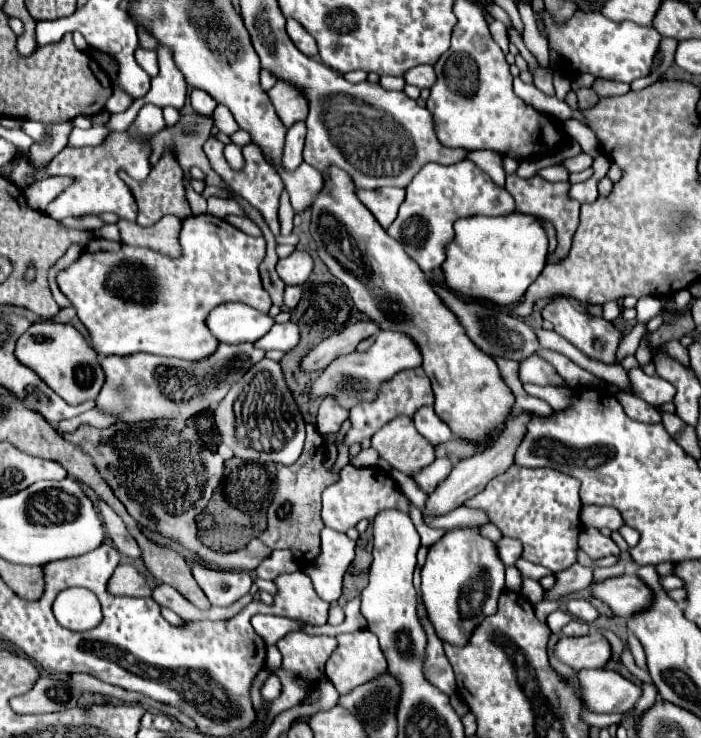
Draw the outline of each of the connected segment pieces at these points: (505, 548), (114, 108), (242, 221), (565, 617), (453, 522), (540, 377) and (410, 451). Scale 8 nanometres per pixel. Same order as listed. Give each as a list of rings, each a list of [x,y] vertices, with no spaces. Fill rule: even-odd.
[[[502,537],[496,545],[498,545],[500,559],[504,559],[504,565],[516,565],[516,561],[522,555],[522,543],[512,537]]]
[[[114,87],[114,95],[106,101],[106,111],[108,113],[122,113],[122,111],[126,111],[130,107],[130,103],[132,103],[132,99],[124,91]]]
[[[227,215],[225,219],[237,229],[252,236],[262,236],[260,228],[254,224],[248,217],[236,217],[235,215]]]
[[[552,611],[550,615],[548,615],[548,619],[546,619],[546,623],[548,623],[548,627],[552,629],[552,633],[558,633],[560,635],[560,631],[562,631],[562,627],[570,621],[572,617],[568,615],[568,613],[564,613],[564,611]]]
[[[462,505],[460,509],[454,509],[442,517],[423,517],[424,522],[432,528],[454,529],[454,527],[478,527],[488,523],[488,515],[482,509],[472,509]]]
[[[532,355],[520,363],[519,377],[523,384],[532,383],[542,387],[551,385],[570,389],[570,385],[556,373],[556,369],[538,355]]]
[[[394,417],[372,437],[372,447],[394,469],[412,475],[416,469],[432,463],[434,447],[414,429],[410,417]]]

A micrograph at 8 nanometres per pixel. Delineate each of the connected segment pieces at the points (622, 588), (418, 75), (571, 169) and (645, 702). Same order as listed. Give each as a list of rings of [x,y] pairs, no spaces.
[[[620,575],[594,581],[588,591],[592,597],[604,601],[618,617],[630,617],[630,613],[646,609],[652,601],[650,589],[636,575]]]
[[[418,65],[414,69],[408,69],[408,73],[404,73],[404,81],[408,85],[416,85],[418,89],[424,89],[424,87],[430,89],[436,81],[434,67],[432,65]]]
[[[580,153],[580,155],[576,155],[576,157],[564,159],[560,165],[562,165],[568,173],[578,173],[578,171],[584,171],[584,169],[588,169],[588,167],[592,165],[592,157],[586,155],[586,153]]]
[[[644,684],[642,686],[642,696],[640,697],[640,701],[636,703],[636,707],[634,707],[634,711],[632,711],[632,717],[636,717],[638,713],[642,715],[650,705],[654,705],[654,701],[656,701],[656,687],[650,684]]]

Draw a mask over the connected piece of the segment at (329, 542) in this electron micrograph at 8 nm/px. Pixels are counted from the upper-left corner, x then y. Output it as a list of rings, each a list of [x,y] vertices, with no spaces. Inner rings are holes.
[[[328,527],[322,529],[320,537],[320,555],[312,561],[312,565],[304,567],[304,573],[312,579],[318,597],[326,603],[334,603],[342,591],[342,575],[354,559],[356,541],[350,541],[344,533],[332,531]]]

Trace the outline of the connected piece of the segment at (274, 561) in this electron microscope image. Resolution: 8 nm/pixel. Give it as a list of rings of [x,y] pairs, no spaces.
[[[274,549],[266,559],[262,559],[260,567],[254,569],[256,577],[260,579],[274,579],[280,573],[292,573],[298,571],[298,563],[294,561],[292,553],[286,549]]]

